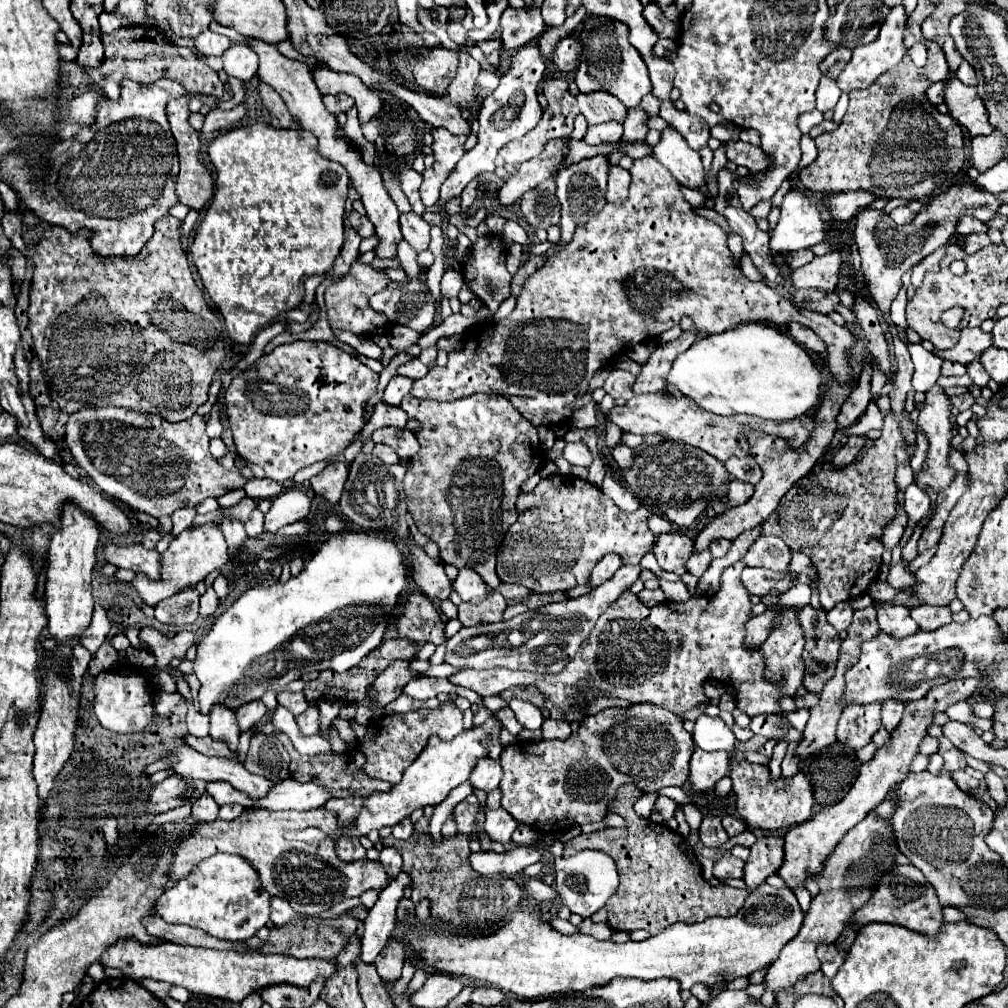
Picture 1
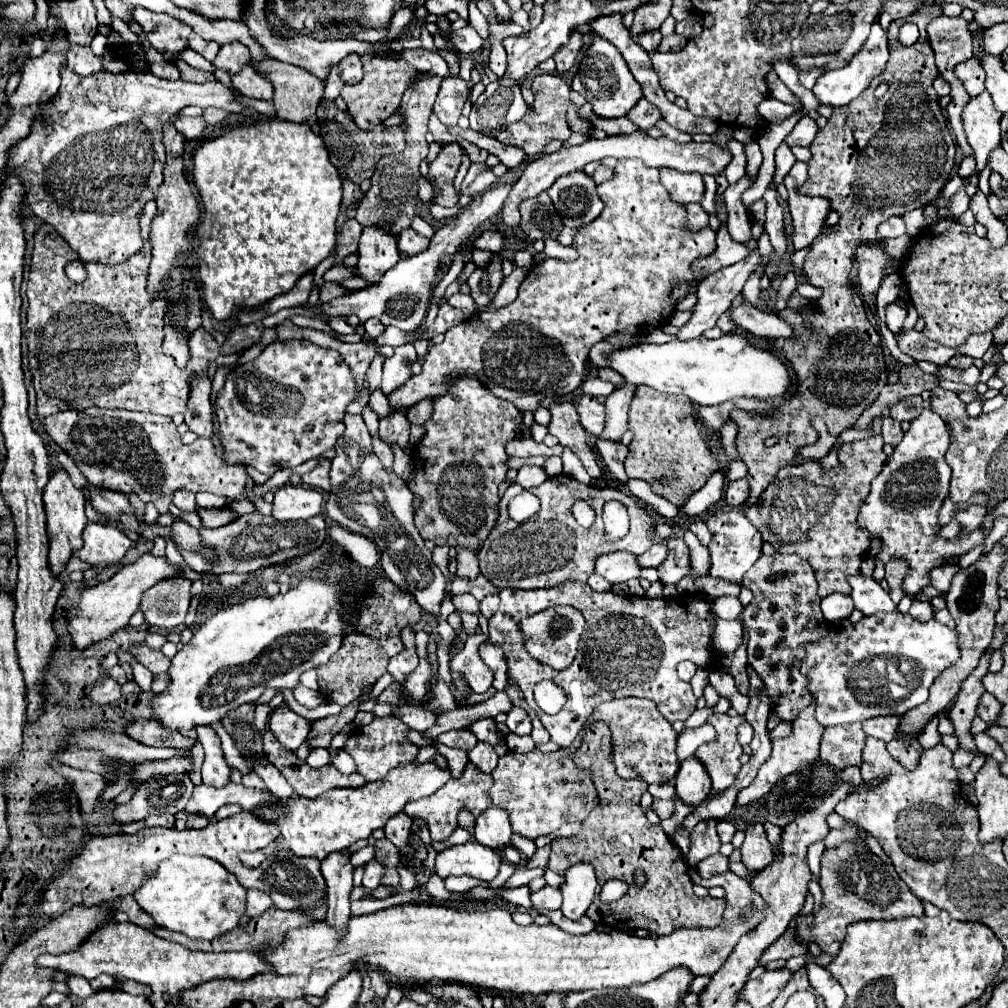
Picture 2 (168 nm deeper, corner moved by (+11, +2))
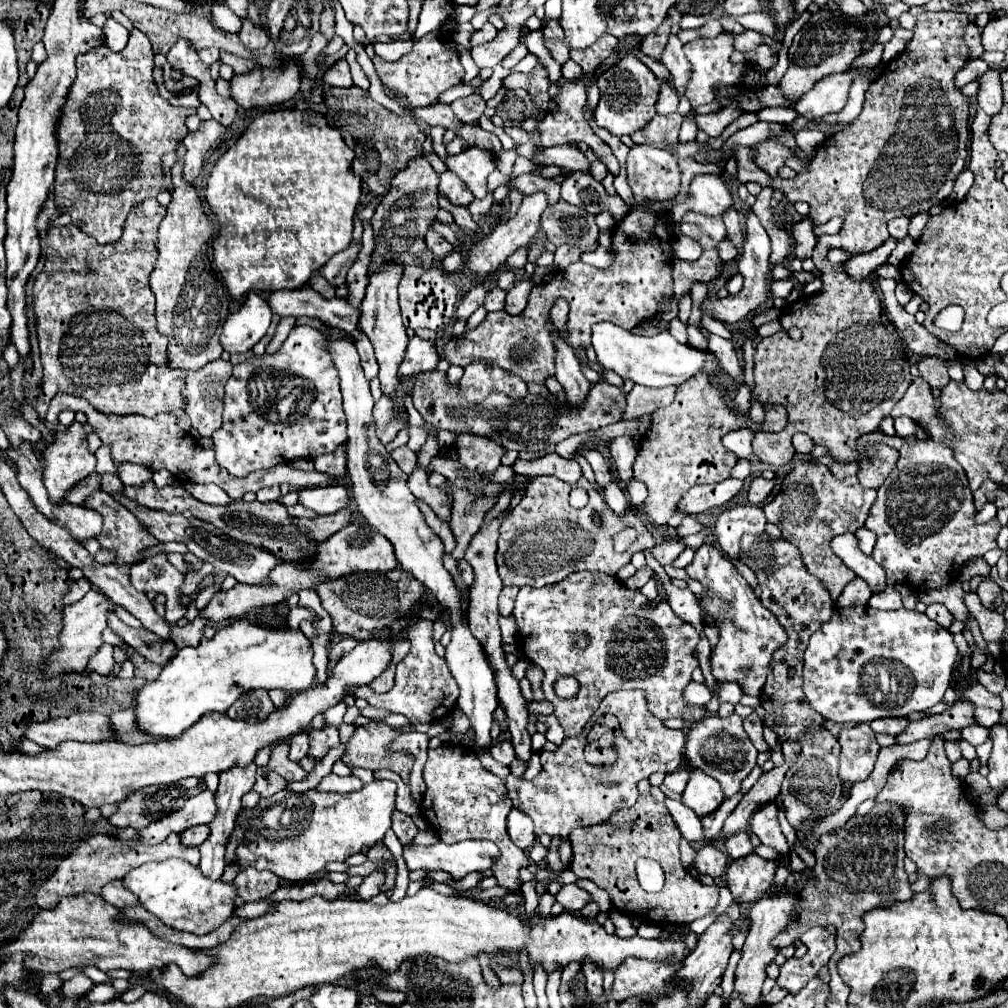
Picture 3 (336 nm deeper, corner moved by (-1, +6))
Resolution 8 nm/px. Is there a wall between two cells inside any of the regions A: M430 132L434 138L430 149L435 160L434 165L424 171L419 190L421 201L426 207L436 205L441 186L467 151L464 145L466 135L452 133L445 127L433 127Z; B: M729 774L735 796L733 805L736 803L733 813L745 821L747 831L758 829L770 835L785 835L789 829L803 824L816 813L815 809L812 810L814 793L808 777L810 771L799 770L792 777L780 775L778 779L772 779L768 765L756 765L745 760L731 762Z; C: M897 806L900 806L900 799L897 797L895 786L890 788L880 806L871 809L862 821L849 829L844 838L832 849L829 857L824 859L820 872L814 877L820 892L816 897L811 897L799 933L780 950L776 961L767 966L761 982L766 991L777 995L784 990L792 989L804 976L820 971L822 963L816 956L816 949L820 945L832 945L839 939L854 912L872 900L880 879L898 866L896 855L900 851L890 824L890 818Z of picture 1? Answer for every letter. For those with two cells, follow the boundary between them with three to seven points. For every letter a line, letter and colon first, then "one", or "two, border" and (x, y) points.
A: one
B: one
C: one

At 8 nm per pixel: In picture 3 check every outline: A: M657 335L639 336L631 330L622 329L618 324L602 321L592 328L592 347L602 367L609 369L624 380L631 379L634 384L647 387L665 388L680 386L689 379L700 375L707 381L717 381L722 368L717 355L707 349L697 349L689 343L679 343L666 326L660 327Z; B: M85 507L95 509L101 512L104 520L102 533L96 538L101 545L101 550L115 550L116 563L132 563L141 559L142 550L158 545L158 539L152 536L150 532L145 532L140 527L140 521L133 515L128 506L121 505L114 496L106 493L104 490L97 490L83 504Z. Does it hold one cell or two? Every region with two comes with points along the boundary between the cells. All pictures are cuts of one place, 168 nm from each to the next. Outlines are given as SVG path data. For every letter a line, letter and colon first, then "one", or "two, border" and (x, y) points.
A: one
B: one

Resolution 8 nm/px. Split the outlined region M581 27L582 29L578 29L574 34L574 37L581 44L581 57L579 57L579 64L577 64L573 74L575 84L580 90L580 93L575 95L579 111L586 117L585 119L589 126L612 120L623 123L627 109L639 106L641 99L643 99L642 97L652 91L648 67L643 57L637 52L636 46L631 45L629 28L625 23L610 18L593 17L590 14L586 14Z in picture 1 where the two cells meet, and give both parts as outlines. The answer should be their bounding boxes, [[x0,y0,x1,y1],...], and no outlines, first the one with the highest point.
[[573,14,652,109],[575,90,626,126]]

